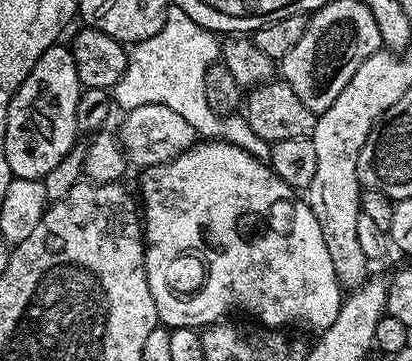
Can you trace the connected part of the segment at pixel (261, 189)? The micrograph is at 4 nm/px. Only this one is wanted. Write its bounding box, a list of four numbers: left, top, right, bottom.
[140,140,343,332]

